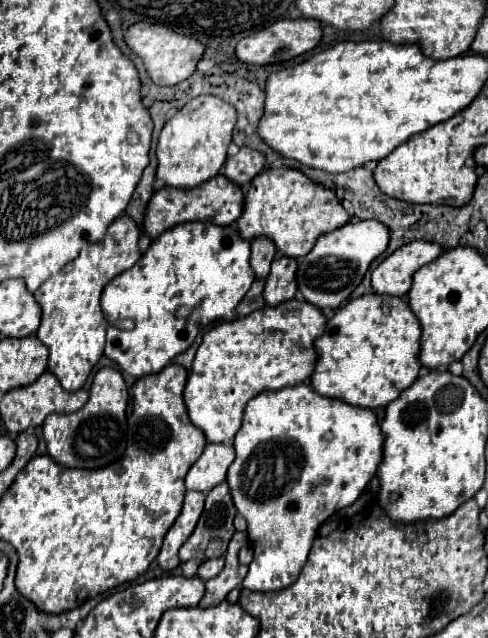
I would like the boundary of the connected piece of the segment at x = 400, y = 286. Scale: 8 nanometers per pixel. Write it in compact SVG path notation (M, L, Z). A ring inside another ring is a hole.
M415 240L397 248L387 256L371 274L371 286L377 294L405 296L411 288L411 276L435 260L441 254L441 246L435 242Z

